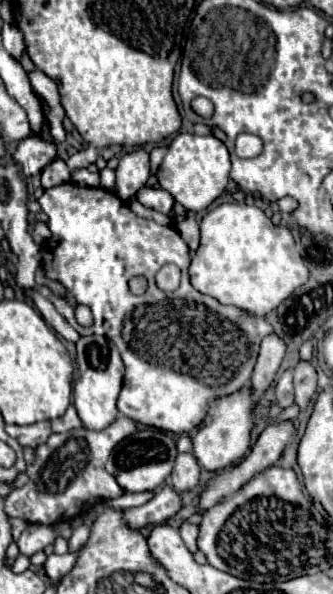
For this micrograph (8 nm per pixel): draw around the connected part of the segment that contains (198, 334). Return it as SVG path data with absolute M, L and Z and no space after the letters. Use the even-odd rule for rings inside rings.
M66 182L44 190L38 202L48 214L48 228L52 232L50 240L42 246L42 268L46 272L46 278L66 286L68 296L54 296L54 292L46 286L38 290L56 306L56 310L81 336L98 332L99 335L108 336L118 346L126 366L124 386L118 396L120 414L146 426L174 434L186 434L206 418L206 406L210 400L228 396L248 384L258 356L258 346L266 334L272 334L272 326L264 318L254 316L242 308L222 306L216 298L200 294L190 284L190 250L176 228L160 226L154 220L136 216L122 198L104 188L82 188ZM168 262L182 268L182 284L174 292L162 292L154 284L154 274ZM140 274L146 276L148 290L144 296L134 296L128 290L128 280ZM78 304L90 308L94 316L92 326L82 327L76 322L74 310Z

